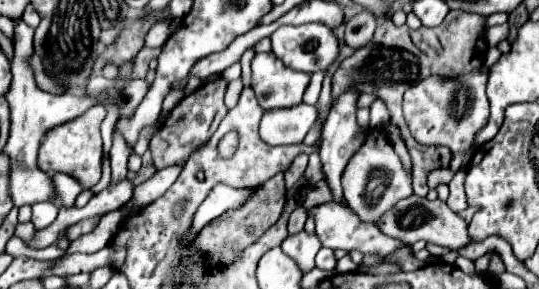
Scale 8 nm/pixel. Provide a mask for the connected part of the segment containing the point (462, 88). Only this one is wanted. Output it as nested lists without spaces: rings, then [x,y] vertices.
[[[482,66],[478,72],[464,72],[456,78],[442,78],[438,74],[424,78],[404,92],[404,118],[412,136],[420,144],[446,146],[452,152],[468,152],[474,148],[474,134],[488,120],[488,98],[486,98],[488,68]]]

